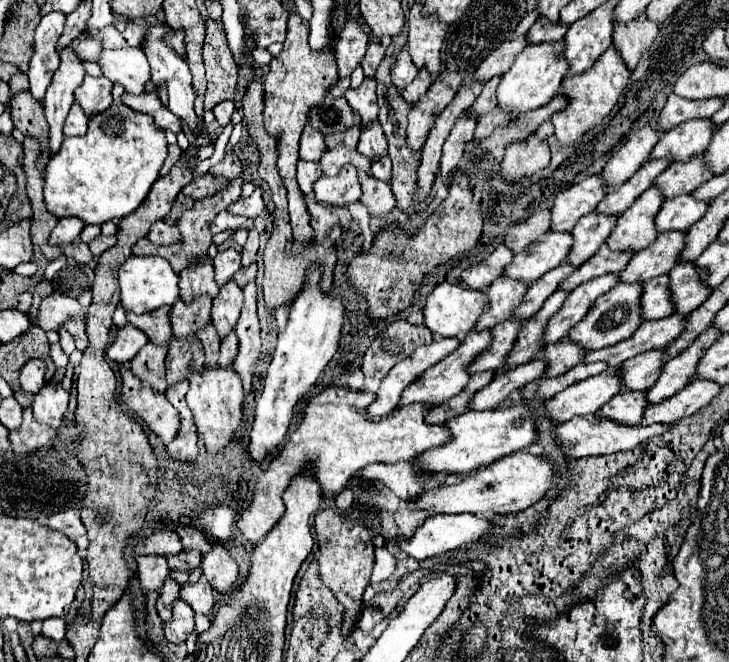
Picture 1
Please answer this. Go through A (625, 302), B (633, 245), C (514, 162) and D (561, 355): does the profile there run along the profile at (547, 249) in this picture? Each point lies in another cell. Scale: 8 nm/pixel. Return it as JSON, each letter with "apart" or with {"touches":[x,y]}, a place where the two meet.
{"A":"apart","B":"apart","C":"apart","D":"apart"}

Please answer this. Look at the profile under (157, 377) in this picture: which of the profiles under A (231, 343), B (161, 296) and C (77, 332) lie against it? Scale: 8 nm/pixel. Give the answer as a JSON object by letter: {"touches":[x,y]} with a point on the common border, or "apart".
{"A":"apart","B":"apart","C":"apart"}

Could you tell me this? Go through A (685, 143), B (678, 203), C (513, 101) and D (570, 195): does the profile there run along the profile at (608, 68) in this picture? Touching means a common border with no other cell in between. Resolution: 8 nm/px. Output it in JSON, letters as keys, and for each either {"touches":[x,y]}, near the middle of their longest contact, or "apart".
{"A":"apart","B":"apart","C":{"touches":[560,84]},"D":"apart"}

